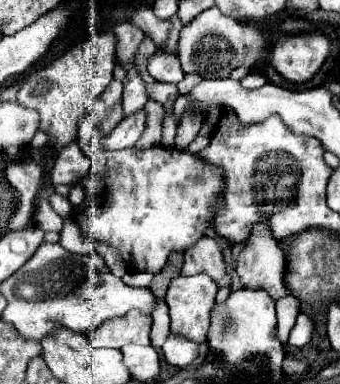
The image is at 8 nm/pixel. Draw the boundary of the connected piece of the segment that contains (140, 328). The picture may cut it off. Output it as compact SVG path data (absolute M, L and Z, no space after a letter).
M131 311L131 315L105 321L97 331L89 333L89 341L95 347L111 349L121 349L127 343L149 345L149 331L151 319L145 319L143 315L137 315L137 311Z

